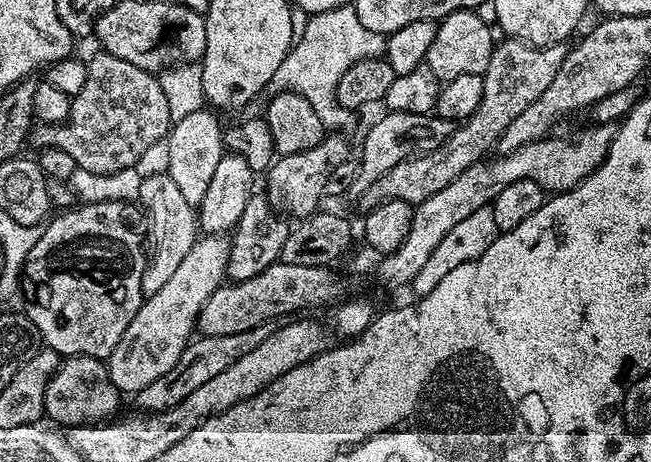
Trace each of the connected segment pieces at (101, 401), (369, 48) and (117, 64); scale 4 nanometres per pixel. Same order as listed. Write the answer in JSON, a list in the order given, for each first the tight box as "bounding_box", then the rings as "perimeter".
[{"bounding_box":[44,356,122,425],"perimeter":[[[69,356],[48,380],[44,410],[47,419],[53,420],[53,425],[103,424],[111,421],[121,411],[120,400],[122,394],[114,386],[114,382],[110,382],[108,365],[103,359],[94,356]]]},{"bounding_box":[271,3,385,130],"perimeter":[[[351,3],[334,10],[317,12],[309,15],[304,24],[304,29],[299,29],[295,37],[292,49],[282,58],[282,66],[274,74],[271,87],[281,93],[296,92],[314,110],[318,110],[318,118],[322,118],[325,129],[344,130],[352,124],[353,109],[343,108],[336,102],[336,84],[342,78],[342,74],[354,62],[363,60],[375,60],[385,55],[385,39],[382,33],[366,30],[358,20]]]},{"bounding_box":[30,50,174,177],"perimeter":[[[103,50],[97,53],[93,60],[87,61],[86,86],[82,86],[79,94],[72,97],[68,119],[61,124],[40,124],[33,127],[30,133],[31,147],[33,144],[36,150],[46,148],[62,150],[70,154],[70,158],[74,158],[77,169],[81,173],[89,172],[93,177],[135,167],[148,148],[167,137],[174,122],[159,79],[149,69],[134,66],[133,63]]]}]

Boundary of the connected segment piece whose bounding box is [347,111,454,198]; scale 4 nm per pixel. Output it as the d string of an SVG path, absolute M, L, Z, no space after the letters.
M405 112L383 113L384 117L369 130L364 136L364 145L360 148L360 160L356 169L356 177L352 185L348 187L347 195L359 198L365 190L374 186L382 174L394 170L398 162L409 160L412 156L421 156L427 152L438 150L442 142L446 142L452 136L453 121L443 120L435 114L406 114Z

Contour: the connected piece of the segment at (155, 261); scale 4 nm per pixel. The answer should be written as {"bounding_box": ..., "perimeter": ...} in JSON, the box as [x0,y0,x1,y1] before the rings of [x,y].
{"bounding_box":[139,175,198,297],"perimeter":[[[168,175],[146,177],[141,182],[139,203],[148,207],[148,224],[152,227],[152,252],[147,257],[142,274],[142,290],[145,297],[158,294],[163,284],[178,270],[182,258],[190,254],[190,246],[198,238],[198,212],[178,191],[174,178]]]}

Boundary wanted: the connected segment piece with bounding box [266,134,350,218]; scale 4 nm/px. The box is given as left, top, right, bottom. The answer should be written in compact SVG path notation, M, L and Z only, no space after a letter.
M325 134L316 146L310 146L310 150L273 159L272 166L266 173L266 195L273 208L284 214L293 212L293 217L303 218L321 207L320 200L325 199L324 187L330 174L334 174L334 166L342 166L350 160L348 144L340 136L343 135Z

